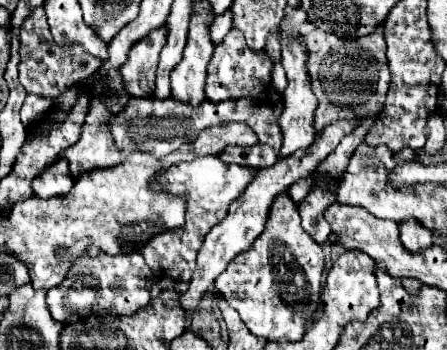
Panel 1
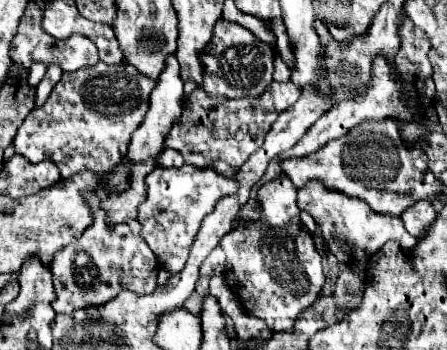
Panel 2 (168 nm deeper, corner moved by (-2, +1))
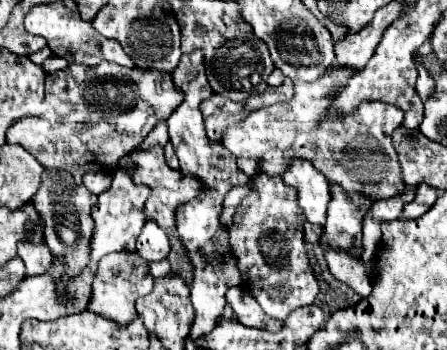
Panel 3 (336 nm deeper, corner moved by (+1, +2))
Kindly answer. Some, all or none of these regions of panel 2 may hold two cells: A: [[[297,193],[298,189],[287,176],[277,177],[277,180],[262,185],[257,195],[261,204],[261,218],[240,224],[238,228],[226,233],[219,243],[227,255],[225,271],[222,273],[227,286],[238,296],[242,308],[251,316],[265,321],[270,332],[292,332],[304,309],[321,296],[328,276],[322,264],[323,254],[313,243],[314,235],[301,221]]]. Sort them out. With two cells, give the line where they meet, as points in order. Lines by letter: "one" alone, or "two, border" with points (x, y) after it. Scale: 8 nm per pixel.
A: one

